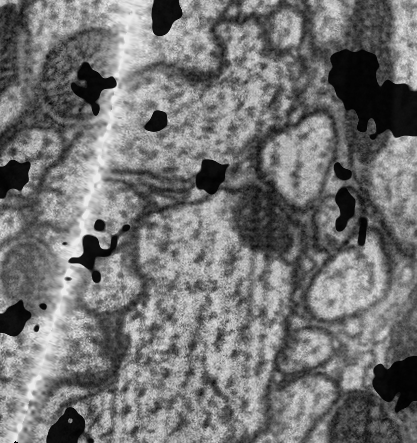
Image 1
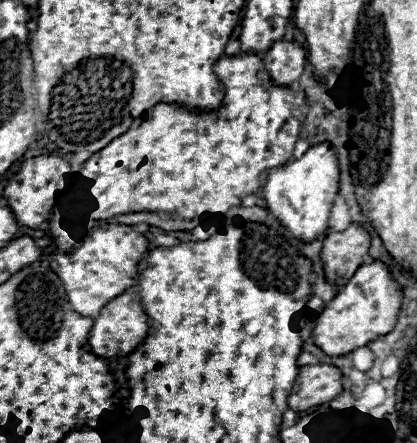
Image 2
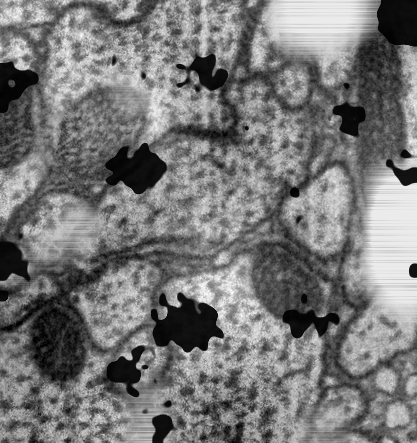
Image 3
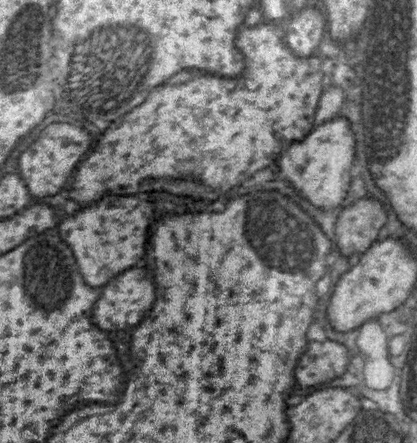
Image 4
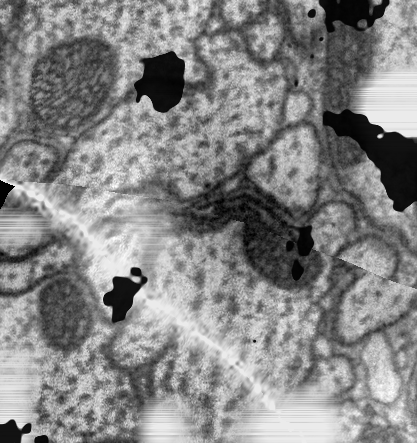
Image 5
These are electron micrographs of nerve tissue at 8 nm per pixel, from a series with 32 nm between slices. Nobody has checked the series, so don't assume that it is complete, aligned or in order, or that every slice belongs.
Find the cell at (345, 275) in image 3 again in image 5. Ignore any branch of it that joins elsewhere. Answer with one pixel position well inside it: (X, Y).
(326, 233)

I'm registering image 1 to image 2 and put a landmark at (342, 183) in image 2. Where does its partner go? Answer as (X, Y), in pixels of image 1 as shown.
(340, 146)

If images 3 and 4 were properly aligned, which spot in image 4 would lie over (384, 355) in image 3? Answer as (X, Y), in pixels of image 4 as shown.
(370, 315)

